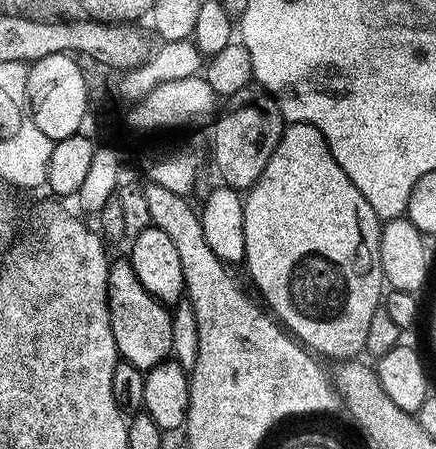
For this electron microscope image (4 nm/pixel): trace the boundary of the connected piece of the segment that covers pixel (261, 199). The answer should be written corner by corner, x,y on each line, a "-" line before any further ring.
294,121
286,124
285,133
279,139
279,147
275,147
267,167
263,167
263,175
259,175
256,183
244,194
243,200
245,202
243,229
247,235
247,251
243,265
244,268
249,268
250,279
257,284
257,289
261,292
260,300
268,306
272,316
314,354
320,355
322,358
356,358
367,343
367,327
371,323
371,315
375,315
375,311
383,301
383,278
381,276
381,260
379,259
379,239
383,222
371,207
371,203
367,203
367,199
363,199
363,191
359,191
359,187
355,187
355,183
349,178
347,171
343,171
343,167
339,167
339,163
331,155
327,139
314,125
308,125
306,121

